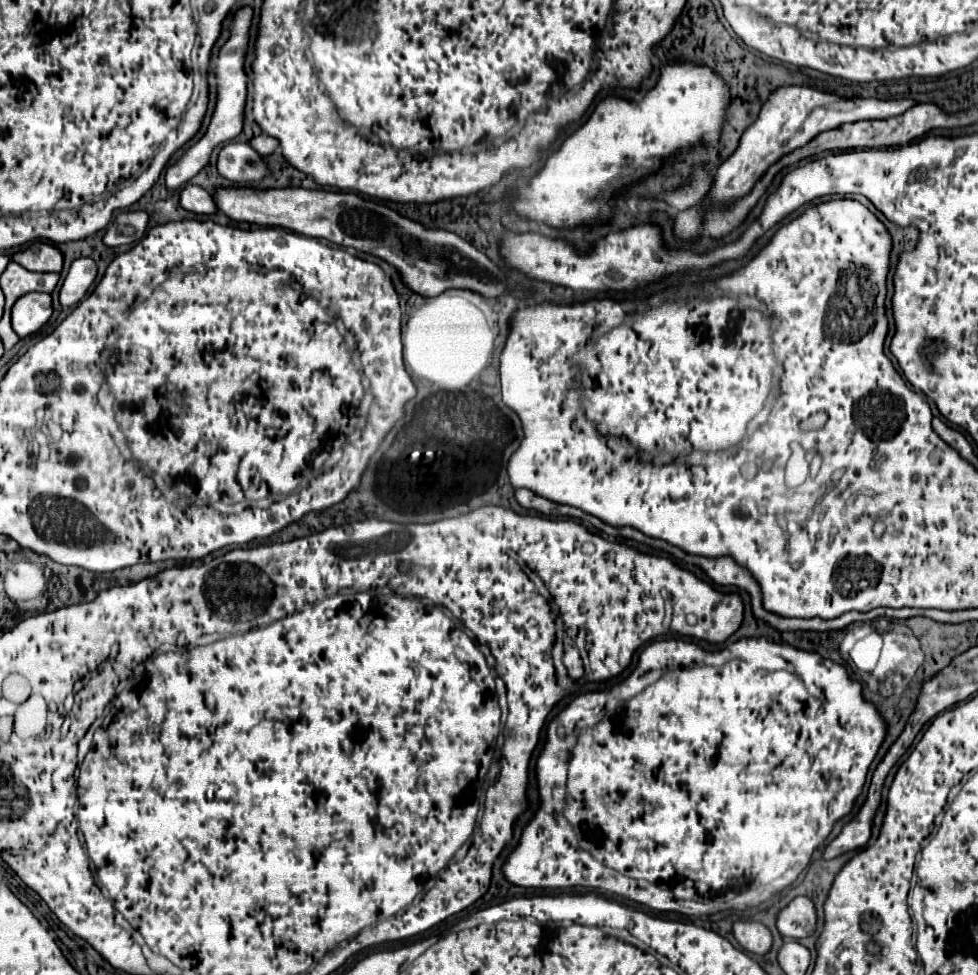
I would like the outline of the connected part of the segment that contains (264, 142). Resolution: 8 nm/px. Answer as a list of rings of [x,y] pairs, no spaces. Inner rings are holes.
[[[261,134],[261,136],[255,136],[255,138],[251,138],[251,148],[255,148],[255,152],[259,152],[261,156],[267,156],[267,154],[271,154],[277,146],[279,146],[279,142],[275,140],[275,138],[271,138],[271,136],[265,136],[265,134]]]

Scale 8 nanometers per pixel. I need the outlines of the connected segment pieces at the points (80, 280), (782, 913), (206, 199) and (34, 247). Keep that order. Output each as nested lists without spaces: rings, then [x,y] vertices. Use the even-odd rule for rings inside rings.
[[[77,258],[71,264],[67,278],[63,280],[63,286],[61,286],[61,292],[59,292],[61,306],[69,308],[69,306],[79,304],[83,300],[83,296],[87,294],[89,286],[93,284],[95,274],[97,274],[97,266],[91,258]]]
[[[795,896],[777,914],[777,930],[787,938],[805,938],[815,932],[817,914],[807,896]]]
[[[185,184],[179,190],[179,202],[185,210],[191,210],[195,214],[213,214],[213,212],[217,212],[215,202],[209,196],[209,192],[203,190],[201,186],[195,186],[195,184]]]
[[[37,240],[27,248],[15,252],[13,260],[25,266],[27,270],[35,270],[35,272],[61,272],[63,268],[61,250],[43,240]]]

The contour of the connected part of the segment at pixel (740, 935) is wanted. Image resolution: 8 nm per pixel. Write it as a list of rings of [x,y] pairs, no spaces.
[[[737,920],[733,924],[733,936],[745,950],[755,954],[765,954],[771,948],[771,932],[761,922]]]

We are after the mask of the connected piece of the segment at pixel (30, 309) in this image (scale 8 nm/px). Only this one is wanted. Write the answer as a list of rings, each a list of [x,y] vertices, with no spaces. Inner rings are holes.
[[[29,292],[13,304],[13,310],[11,310],[13,330],[21,338],[25,338],[37,332],[51,318],[51,312],[53,312],[53,306],[51,306],[49,294]]]

